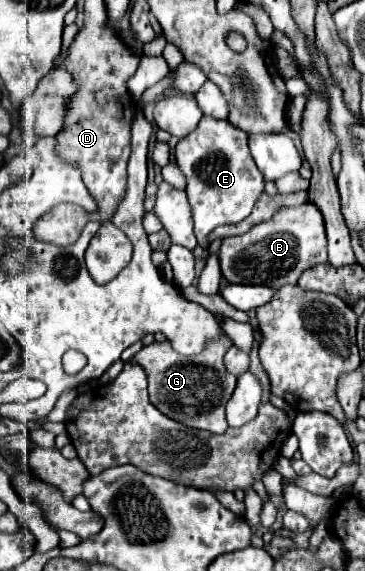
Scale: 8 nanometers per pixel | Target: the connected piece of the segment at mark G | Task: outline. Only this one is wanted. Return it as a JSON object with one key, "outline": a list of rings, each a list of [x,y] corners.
{"outline":[[[221,333],[221,337],[215,341],[209,341],[203,353],[185,357],[179,355],[169,341],[161,341],[143,347],[133,361],[145,369],[149,377],[149,399],[163,415],[169,415],[173,421],[193,429],[225,433],[229,427],[225,419],[225,405],[231,399],[237,383],[237,377],[229,373],[223,363],[223,357],[231,345],[233,341],[229,335]]]}

